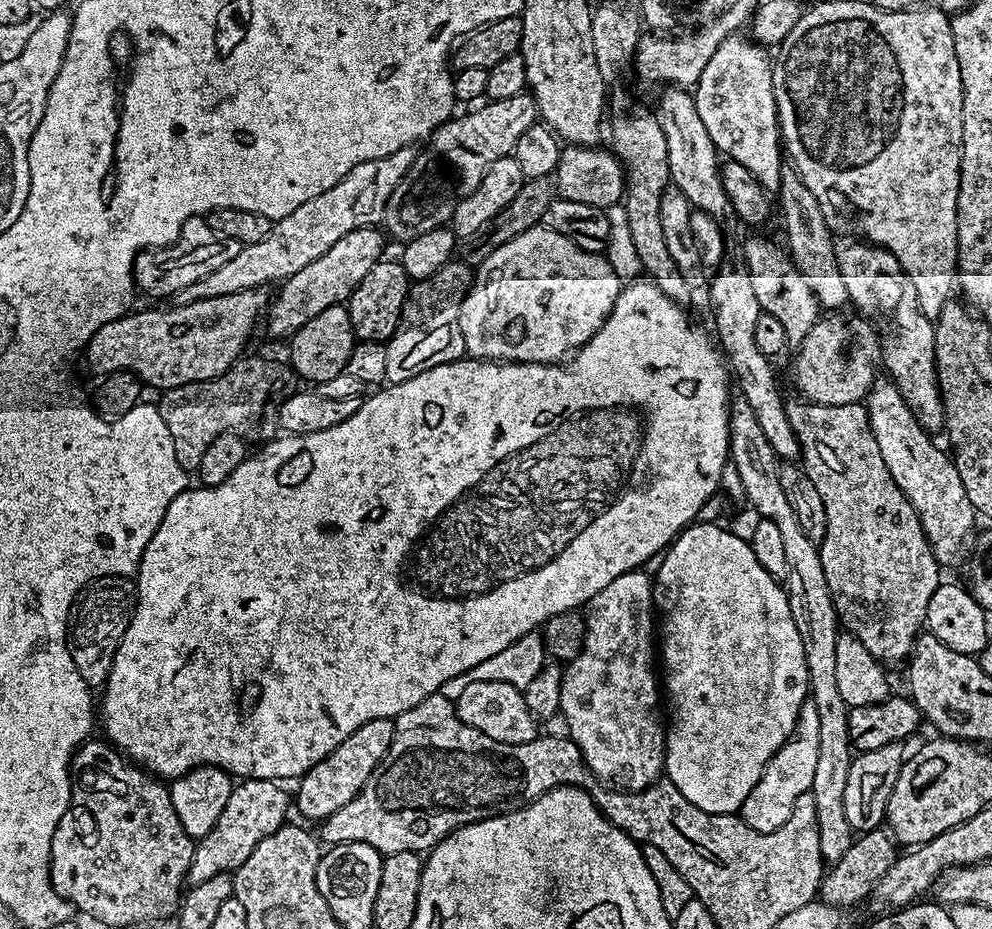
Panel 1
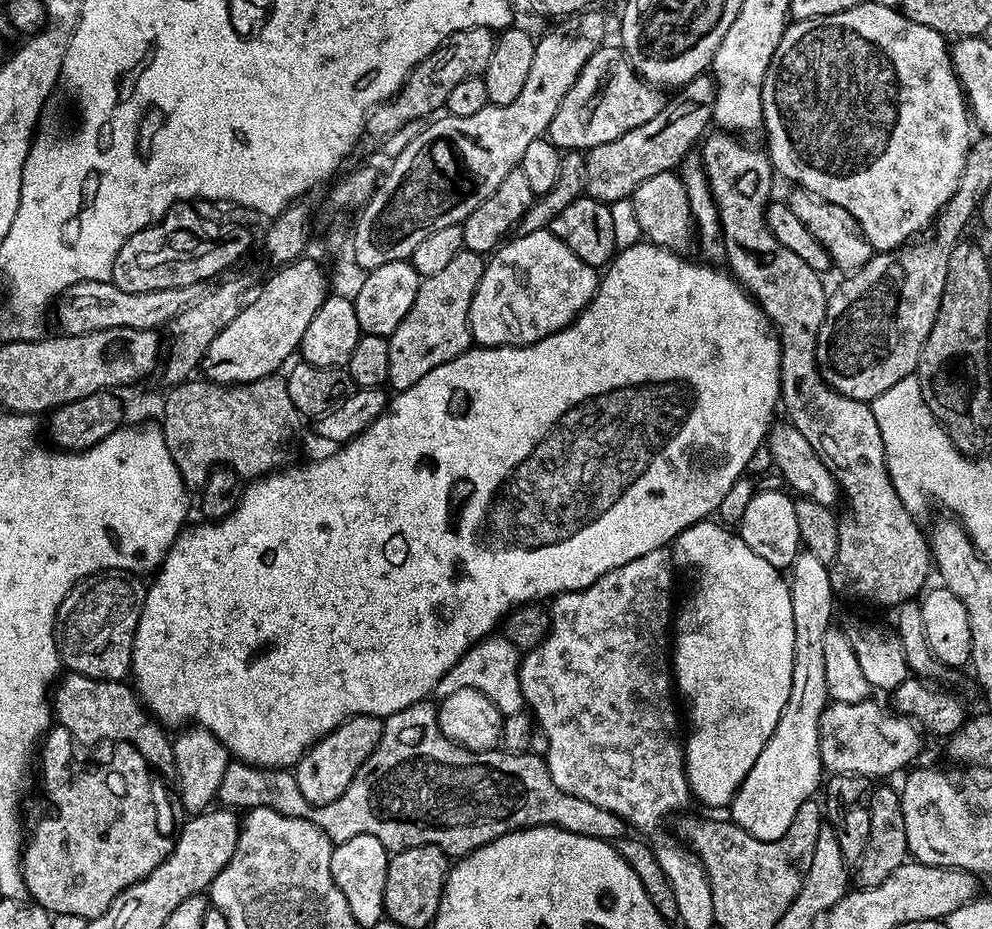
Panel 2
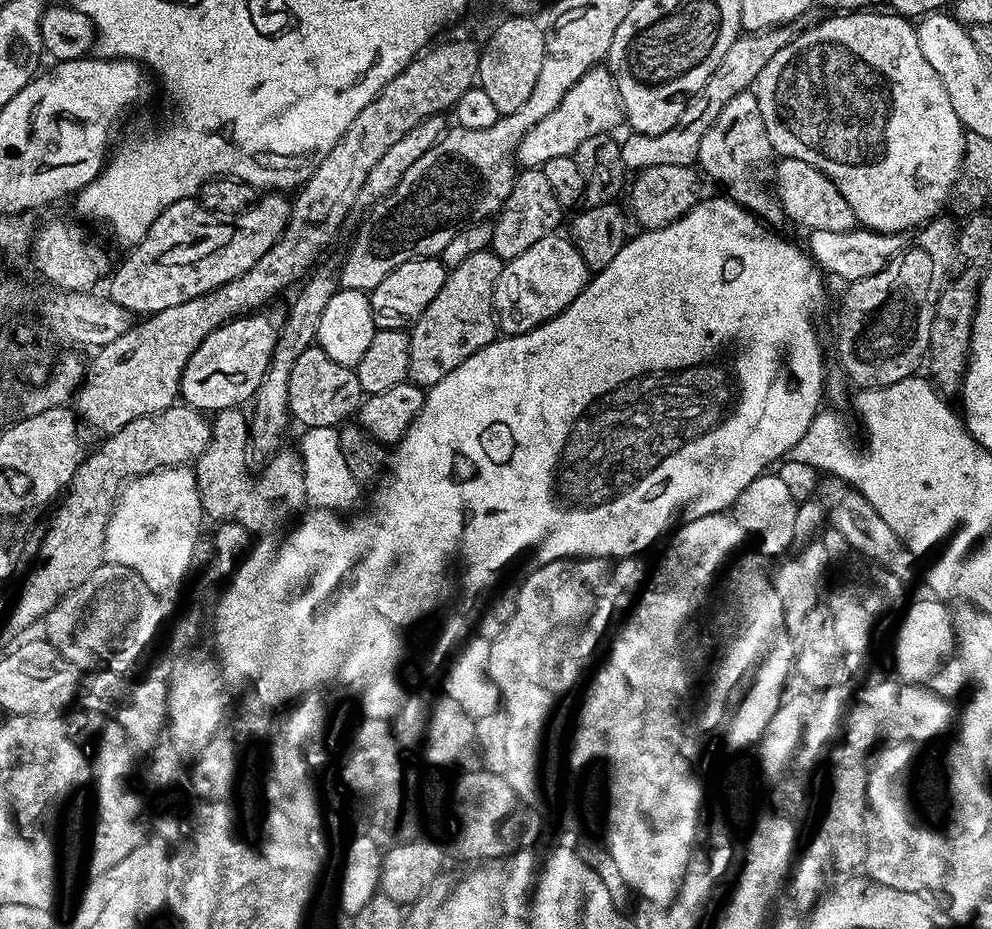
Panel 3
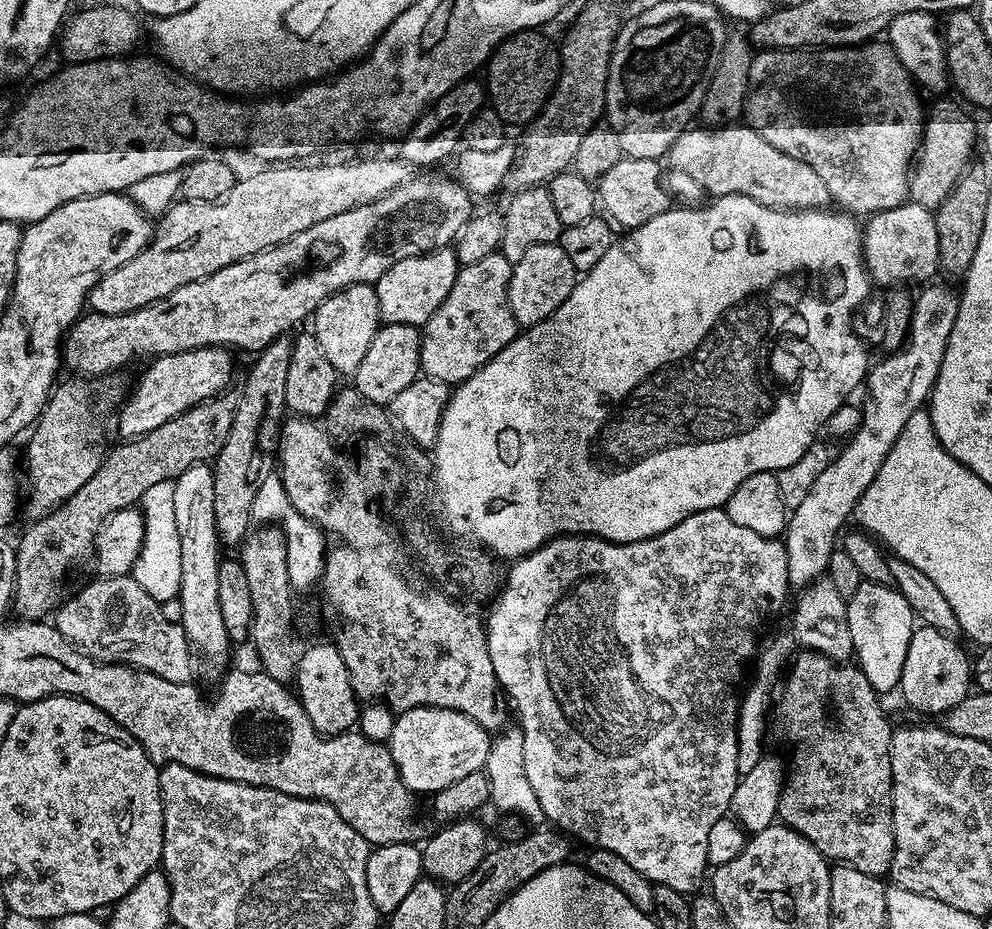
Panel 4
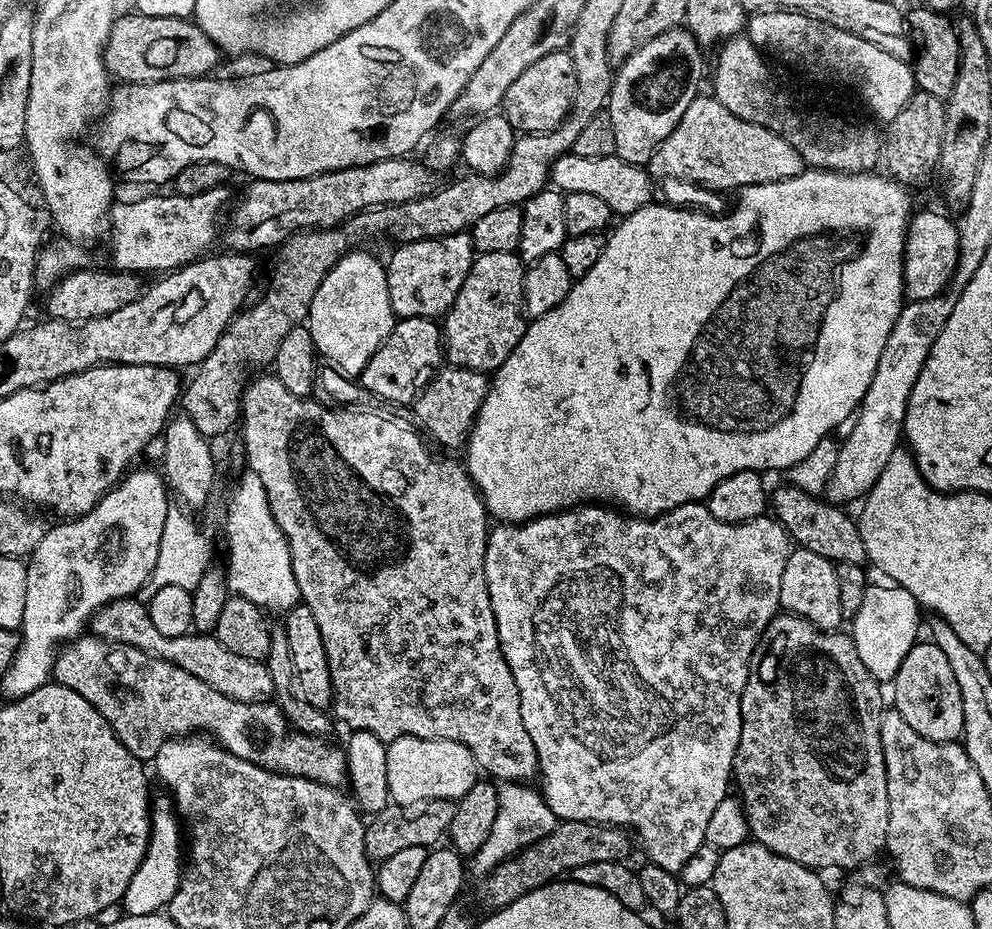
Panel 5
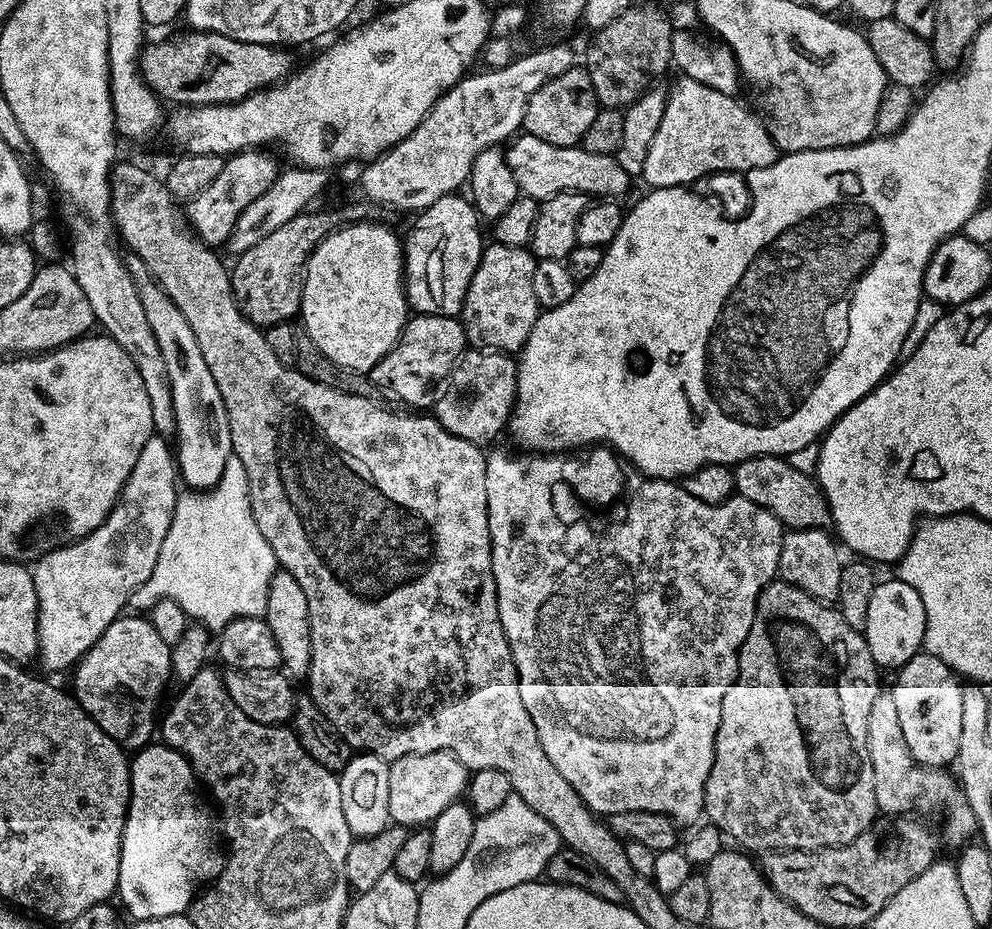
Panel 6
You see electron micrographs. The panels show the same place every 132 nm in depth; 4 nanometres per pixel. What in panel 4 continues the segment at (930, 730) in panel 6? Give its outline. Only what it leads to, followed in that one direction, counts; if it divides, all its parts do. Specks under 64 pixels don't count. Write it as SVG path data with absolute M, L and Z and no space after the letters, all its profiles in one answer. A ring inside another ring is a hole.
M927 626L917 627L912 634L916 640L910 638L905 650L898 692L904 695L905 702L914 711L929 712L939 717L969 696L974 684L972 664L969 657L968 660L964 657L963 650L956 645L957 641L953 637Z

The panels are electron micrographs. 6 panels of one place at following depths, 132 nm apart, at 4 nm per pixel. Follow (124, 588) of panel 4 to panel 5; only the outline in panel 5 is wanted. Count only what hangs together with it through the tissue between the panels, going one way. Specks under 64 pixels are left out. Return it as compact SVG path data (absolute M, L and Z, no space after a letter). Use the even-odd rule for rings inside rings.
M135 598L112 600L106 606L99 608L90 621L91 635L101 640L110 640L115 644L134 646L151 656L162 658L206 682L215 694L226 694L226 698L234 698L238 702L264 702L272 696L270 670L263 660L242 658L242 654L234 654L222 646L212 634L189 634L178 638L166 638L150 622L147 607Z

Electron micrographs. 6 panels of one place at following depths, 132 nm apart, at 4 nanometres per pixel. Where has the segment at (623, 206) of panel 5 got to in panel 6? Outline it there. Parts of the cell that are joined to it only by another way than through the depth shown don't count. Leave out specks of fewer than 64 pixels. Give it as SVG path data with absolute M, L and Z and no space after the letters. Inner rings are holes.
M520 134L507 145L506 155L521 193L533 196L537 202L548 200L559 192L583 192L589 198L620 198L630 183L628 172L622 170L615 156L590 154L583 146L559 148L542 142L542 138Z

